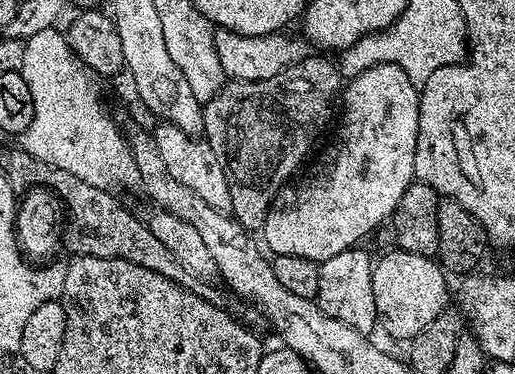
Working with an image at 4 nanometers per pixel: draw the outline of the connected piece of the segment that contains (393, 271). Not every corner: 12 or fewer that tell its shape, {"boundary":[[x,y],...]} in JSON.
{"boundary":[[435,258],[372,265],[378,325],[410,340],[448,309]]}

